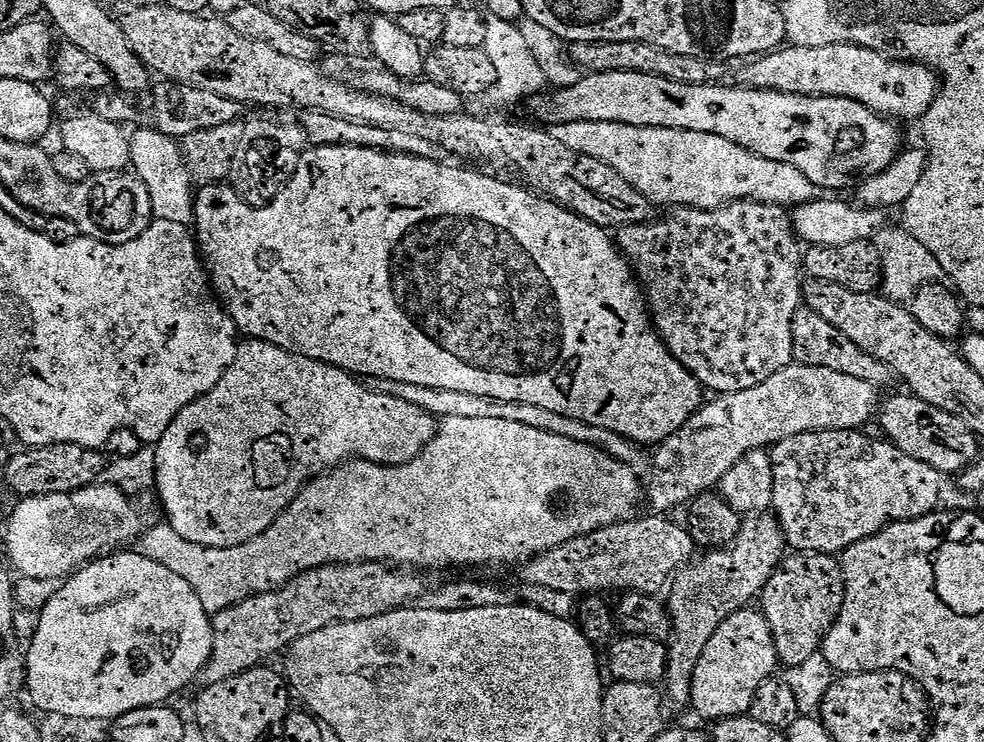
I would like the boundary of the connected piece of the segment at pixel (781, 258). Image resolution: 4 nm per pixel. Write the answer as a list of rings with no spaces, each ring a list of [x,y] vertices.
[[[741,200],[735,204],[726,204],[722,208],[678,208],[673,207],[672,212],[665,220],[657,222],[649,222],[644,224],[628,225],[615,229],[614,239],[616,247],[620,249],[620,253],[624,255],[625,260],[632,265],[633,273],[637,280],[640,282],[640,287],[648,302],[648,311],[652,318],[652,323],[655,324],[657,332],[660,337],[664,339],[664,345],[670,350],[670,354],[675,358],[678,363],[684,367],[691,375],[701,384],[709,393],[719,394],[726,396],[728,394],[738,394],[739,391],[751,390],[756,386],[762,385],[768,378],[777,374],[778,371],[784,367],[790,367],[794,361],[792,359],[792,323],[794,322],[794,314],[802,307],[802,273],[804,272],[804,252],[802,251],[801,241],[798,239],[795,232],[792,231],[792,218],[791,215],[781,205],[778,204],[757,204],[754,200]]]

